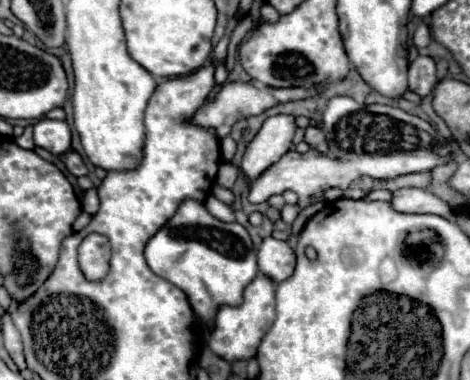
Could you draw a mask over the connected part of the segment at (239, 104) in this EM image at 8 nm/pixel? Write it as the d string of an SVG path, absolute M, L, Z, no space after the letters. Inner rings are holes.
M232 82L232 84L224 84L222 90L216 94L214 100L208 100L194 116L194 122L204 126L204 128L214 128L218 132L220 138L230 134L230 128L234 122L238 122L244 116L254 116L254 114L262 114L264 110L268 110L270 106L278 104L278 102L288 102L288 100L300 100L300 98L308 98L314 96L322 90L324 86L306 90L306 88L266 88L266 86L254 86L254 84L242 84L242 82Z

